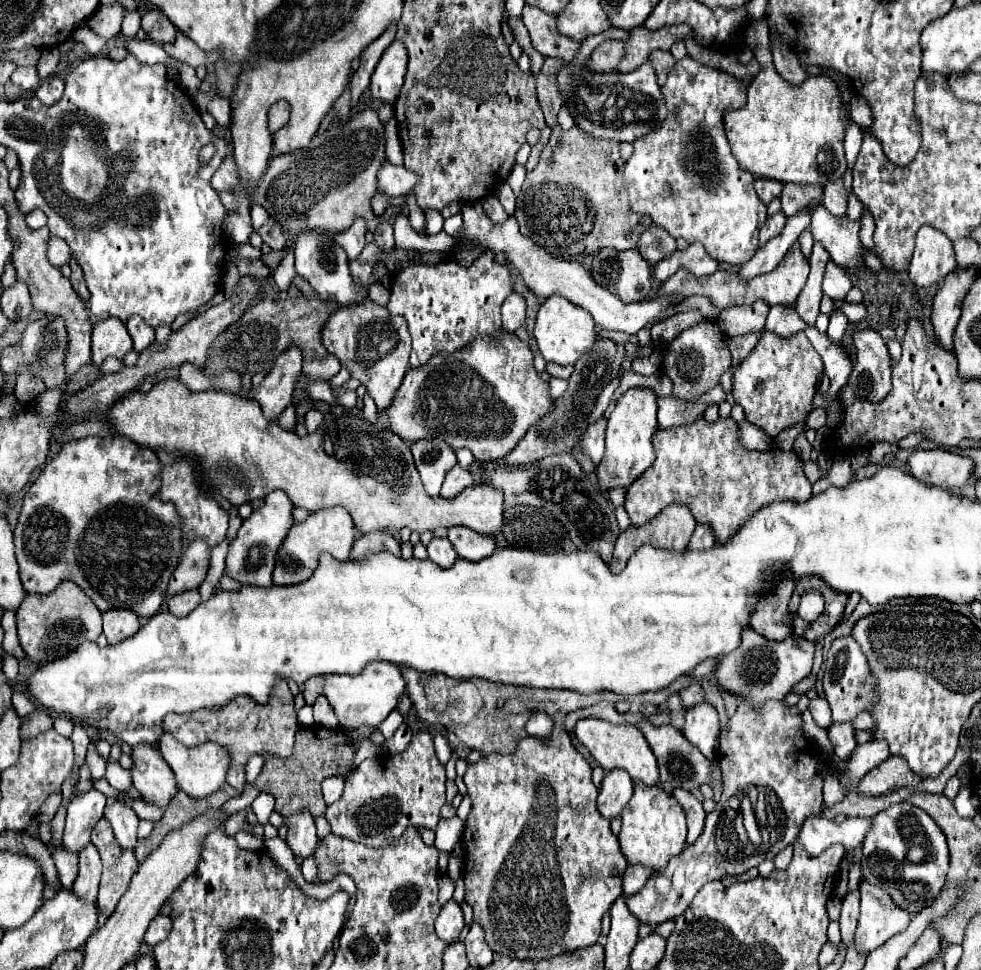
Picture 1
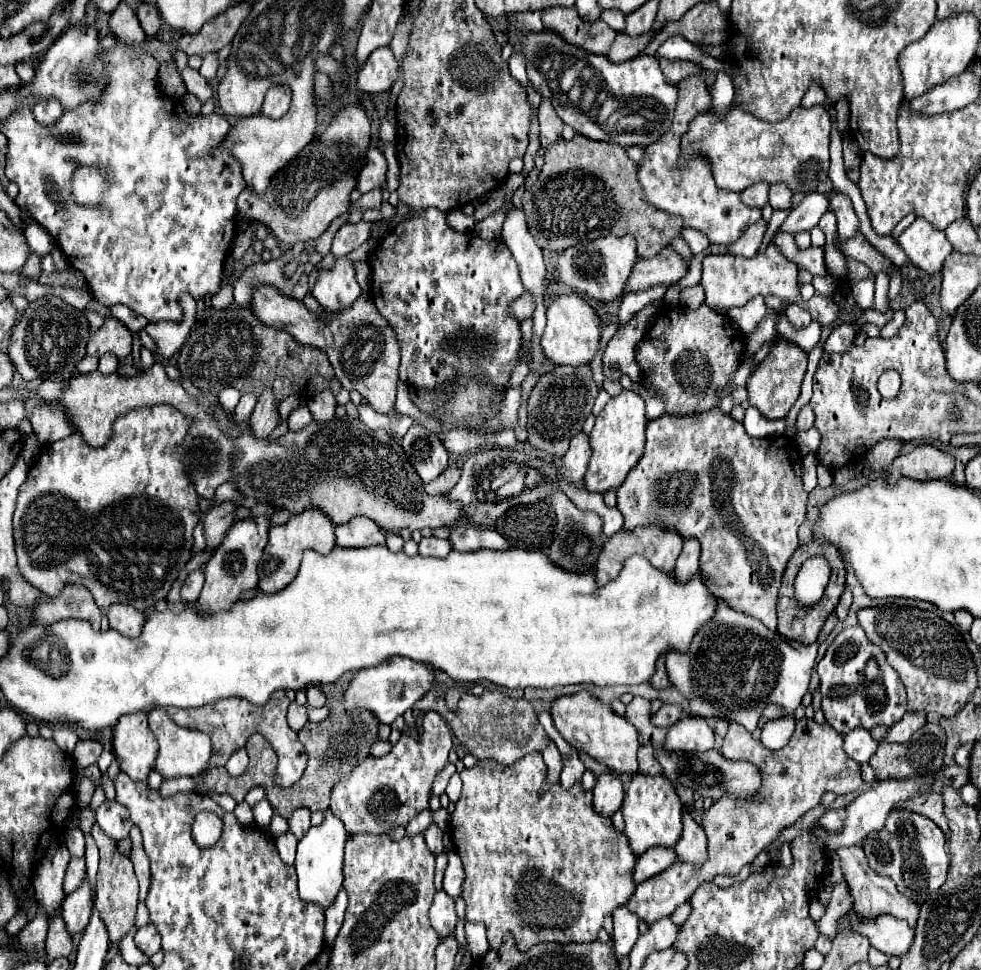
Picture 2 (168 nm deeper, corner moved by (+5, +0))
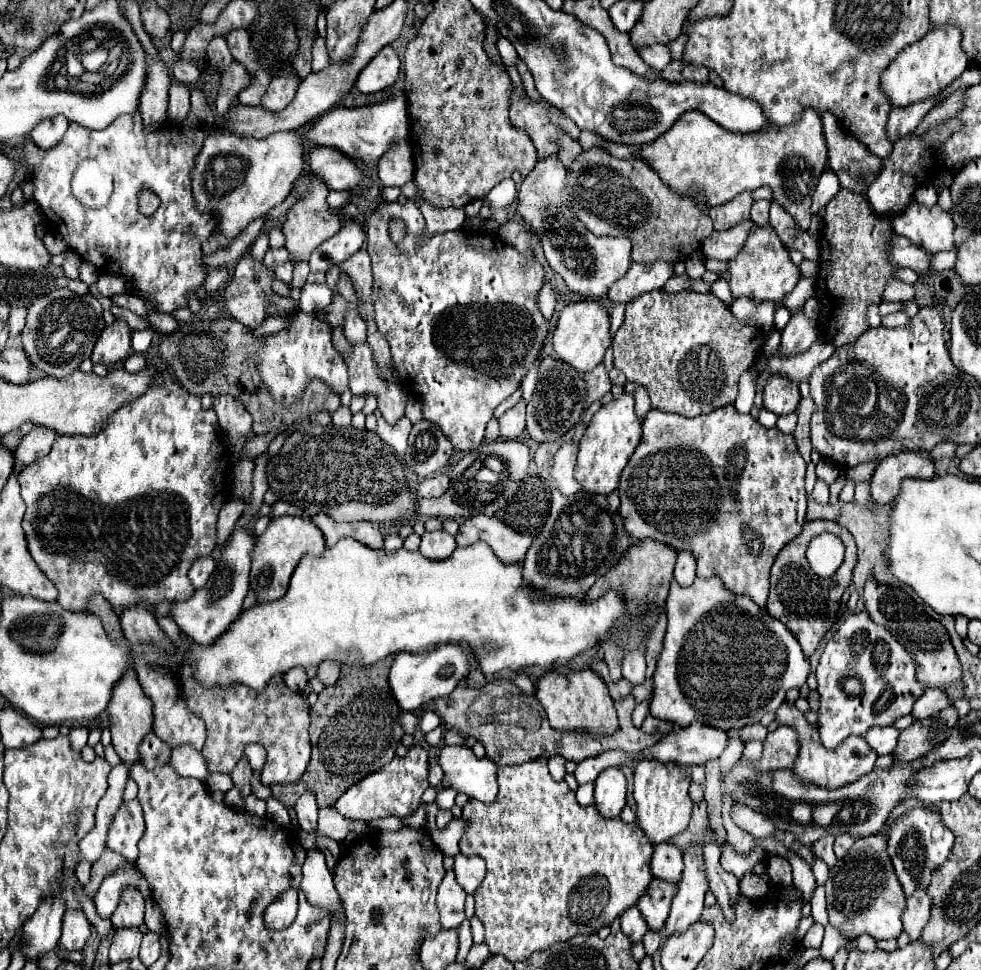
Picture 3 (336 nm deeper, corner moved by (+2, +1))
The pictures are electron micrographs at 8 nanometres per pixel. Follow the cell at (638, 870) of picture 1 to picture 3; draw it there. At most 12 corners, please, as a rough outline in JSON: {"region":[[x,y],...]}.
{"region":[[660,842],[652,854],[652,874],[678,882],[684,870],[682,850]]}

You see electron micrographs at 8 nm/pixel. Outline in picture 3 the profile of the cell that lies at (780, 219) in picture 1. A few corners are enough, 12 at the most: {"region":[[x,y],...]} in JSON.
{"region":[[752,222],[714,230],[702,254],[732,260],[752,228]]}

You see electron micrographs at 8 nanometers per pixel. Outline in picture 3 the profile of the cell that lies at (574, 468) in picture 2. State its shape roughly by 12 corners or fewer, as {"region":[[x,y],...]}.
{"region":[[566,442],[554,454],[552,478],[564,496],[580,490],[572,476],[578,446]]}

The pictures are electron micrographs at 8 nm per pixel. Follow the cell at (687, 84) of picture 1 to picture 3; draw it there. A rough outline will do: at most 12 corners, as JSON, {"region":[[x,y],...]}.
{"region":[[768,200],[754,202],[752,222],[768,224]]}

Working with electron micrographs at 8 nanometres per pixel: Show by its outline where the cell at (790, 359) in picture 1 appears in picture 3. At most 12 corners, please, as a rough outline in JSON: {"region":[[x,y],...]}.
{"region":[[774,374],[764,388],[764,408],[776,416],[798,408],[798,386]]}

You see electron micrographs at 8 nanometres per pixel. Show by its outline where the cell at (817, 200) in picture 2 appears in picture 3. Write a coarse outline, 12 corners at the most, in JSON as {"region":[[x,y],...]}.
{"region":[[824,170],[812,212],[824,208],[840,190],[838,176]]}

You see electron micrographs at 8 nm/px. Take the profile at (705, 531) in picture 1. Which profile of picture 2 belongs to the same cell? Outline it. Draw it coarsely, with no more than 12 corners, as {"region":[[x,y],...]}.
{"region":[[685,539],[675,577],[687,581],[699,571],[699,541]]}

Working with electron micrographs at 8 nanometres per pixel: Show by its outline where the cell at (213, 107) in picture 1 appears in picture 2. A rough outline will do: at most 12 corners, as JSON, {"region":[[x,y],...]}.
{"region":[[187,67],[183,81],[201,103],[213,99],[209,83]]}

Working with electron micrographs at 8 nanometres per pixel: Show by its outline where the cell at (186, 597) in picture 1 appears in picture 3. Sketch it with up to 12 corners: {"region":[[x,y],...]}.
{"region":[[212,558],[192,564],[188,576],[196,588],[208,582],[216,568]]}

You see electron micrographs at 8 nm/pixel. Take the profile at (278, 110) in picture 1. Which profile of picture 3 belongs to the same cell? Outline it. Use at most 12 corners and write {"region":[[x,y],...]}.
{"region":[[272,78],[262,98],[270,112],[284,110],[300,78]]}

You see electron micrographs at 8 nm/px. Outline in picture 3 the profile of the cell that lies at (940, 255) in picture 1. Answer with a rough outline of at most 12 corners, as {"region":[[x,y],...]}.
{"region":[[912,200],[892,218],[932,254],[954,248],[952,216],[938,204]]}

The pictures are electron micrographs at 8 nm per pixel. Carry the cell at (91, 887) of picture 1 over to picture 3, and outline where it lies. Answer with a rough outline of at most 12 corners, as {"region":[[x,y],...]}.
{"region":[[80,910],[66,912],[58,946],[82,950],[90,922]]}

